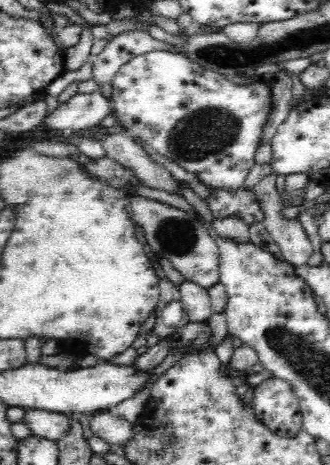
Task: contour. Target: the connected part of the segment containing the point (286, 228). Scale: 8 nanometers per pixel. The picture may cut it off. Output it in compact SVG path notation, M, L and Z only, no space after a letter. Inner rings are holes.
M274 172L264 176L254 186L253 194L261 207L262 224L271 239L279 245L282 258L297 268L308 264L314 252L303 225L282 213L284 201L275 187L276 180Z

